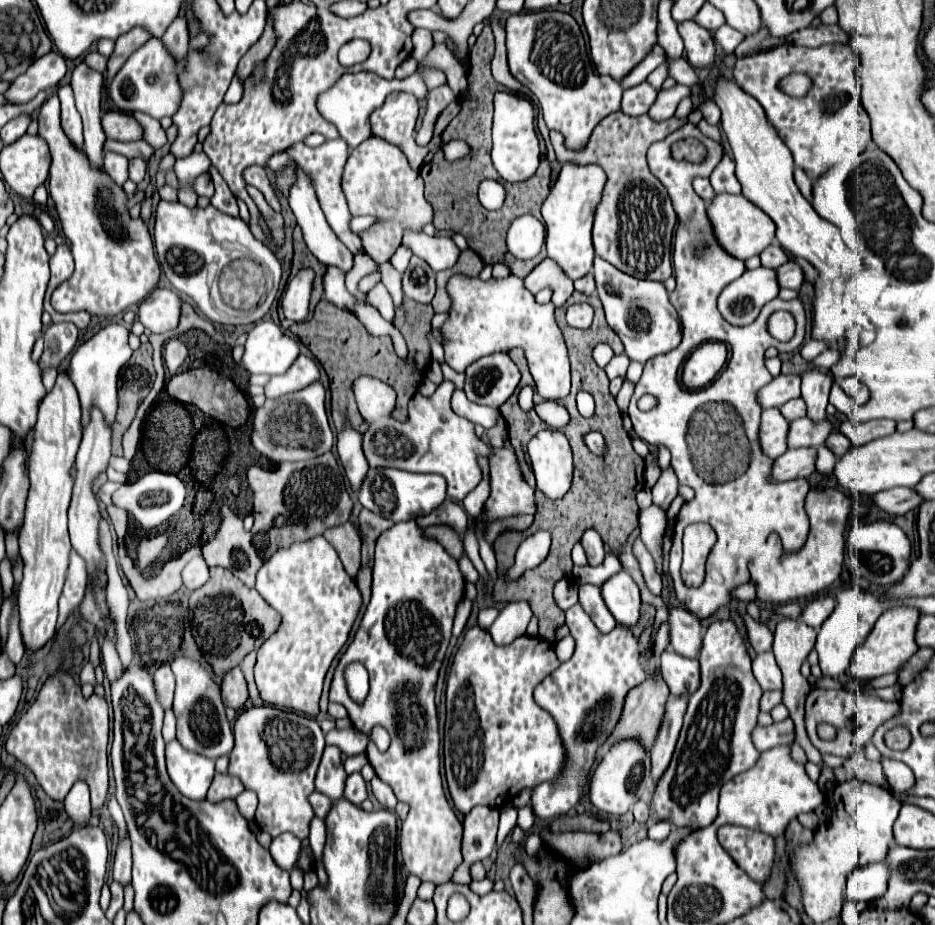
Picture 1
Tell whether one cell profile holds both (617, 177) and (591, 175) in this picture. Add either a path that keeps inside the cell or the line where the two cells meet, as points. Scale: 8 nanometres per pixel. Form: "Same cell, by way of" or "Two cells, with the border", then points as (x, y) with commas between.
Two cells, with the border (562, 165), (566, 162), (594, 163), (601, 166), (604, 172), (606, 172), (607, 182), (602, 194), (602, 201), (598, 204), (595, 215)

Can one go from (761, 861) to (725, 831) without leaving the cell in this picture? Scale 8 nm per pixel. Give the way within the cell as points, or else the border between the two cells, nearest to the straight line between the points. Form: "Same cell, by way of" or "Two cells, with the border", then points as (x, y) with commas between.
Same cell, by way of (755, 854), (745, 835)

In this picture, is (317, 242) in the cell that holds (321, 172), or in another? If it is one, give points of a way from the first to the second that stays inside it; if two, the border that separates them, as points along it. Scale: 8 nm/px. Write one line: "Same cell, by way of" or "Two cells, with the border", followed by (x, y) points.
Two cells, with the border (296, 163), (304, 169), (304, 172), (307, 172), (312, 177), (315, 192), (320, 200), (326, 220), (345, 246)

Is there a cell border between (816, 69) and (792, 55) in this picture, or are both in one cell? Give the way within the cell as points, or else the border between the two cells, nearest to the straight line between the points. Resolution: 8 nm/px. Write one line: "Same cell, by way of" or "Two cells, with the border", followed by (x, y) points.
Same cell, by way of (805, 60)

